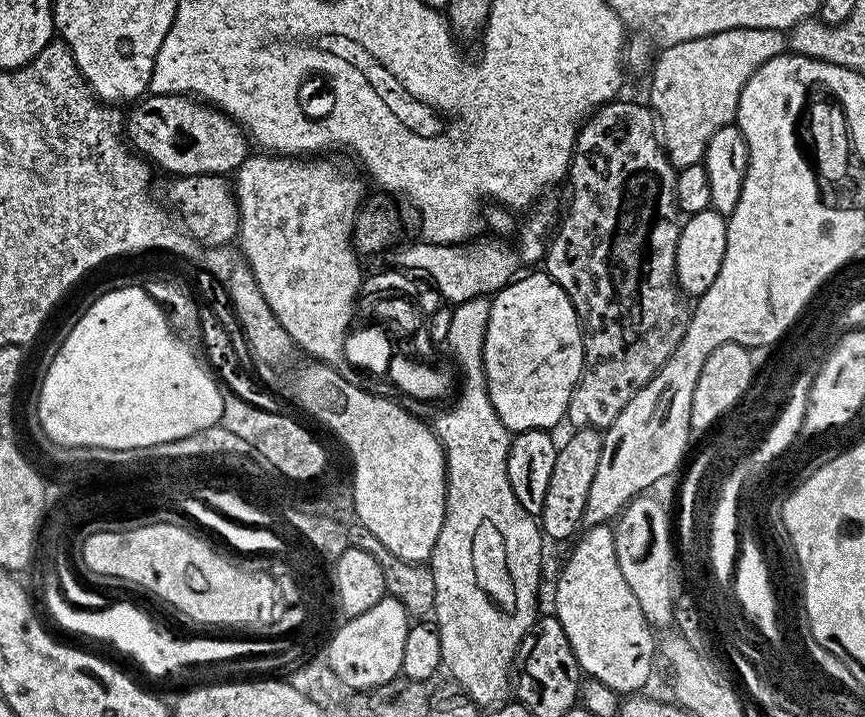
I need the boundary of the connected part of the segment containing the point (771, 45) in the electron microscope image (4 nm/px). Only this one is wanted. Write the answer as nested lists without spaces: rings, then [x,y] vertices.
[[[735,28],[722,34],[710,34],[706,38],[694,38],[690,42],[669,44],[657,60],[655,57],[650,68],[652,85],[648,88],[648,96],[652,99],[650,107],[662,133],[664,151],[668,153],[668,161],[672,163],[673,168],[677,170],[689,168],[703,161],[710,138],[714,138],[718,130],[735,121],[740,95],[748,79],[763,64],[770,62],[770,58],[785,55],[784,39],[785,33],[779,32],[777,28],[774,30]]]

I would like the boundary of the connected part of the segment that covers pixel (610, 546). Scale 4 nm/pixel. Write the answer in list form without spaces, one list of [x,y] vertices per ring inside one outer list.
[[[599,524],[588,528],[575,544],[556,580],[554,615],[562,622],[562,630],[566,630],[574,658],[580,663],[580,671],[585,677],[610,686],[618,694],[639,693],[643,689],[640,687],[652,676],[652,659],[658,656],[658,640],[652,637],[653,625],[642,614],[634,590],[626,586],[626,578],[622,578],[622,570],[618,570],[616,533],[608,524]]]

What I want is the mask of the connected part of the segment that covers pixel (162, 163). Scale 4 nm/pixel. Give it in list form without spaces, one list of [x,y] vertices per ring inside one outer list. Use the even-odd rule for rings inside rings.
[[[148,94],[133,108],[136,109],[132,113],[129,111],[126,116],[127,143],[157,169],[160,167],[164,172],[173,172],[171,174],[173,177],[228,174],[231,168],[232,171],[239,169],[240,163],[247,160],[250,155],[250,140],[244,129],[225,112],[213,108],[211,104],[199,98],[187,94],[170,96]]]

